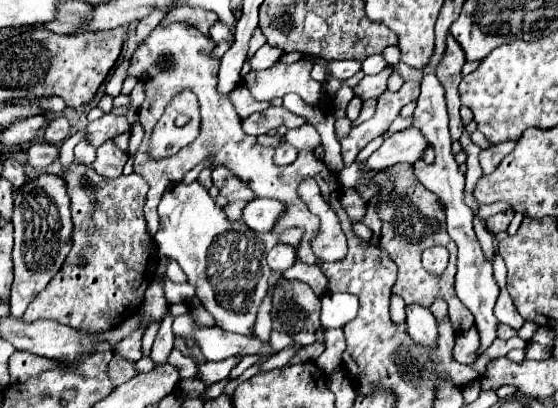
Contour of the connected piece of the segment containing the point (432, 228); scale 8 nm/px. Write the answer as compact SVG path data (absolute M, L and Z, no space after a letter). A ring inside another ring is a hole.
M395 164L391 168L375 172L373 182L379 186L379 192L375 194L375 206L377 206L379 218L383 220L377 248L385 252L391 260L395 260L395 264L401 268L399 278L391 292L401 296L407 306L419 304L425 308L433 304L435 296L441 296L449 304L449 318L455 332L463 332L471 328L473 316L471 312L467 312L467 306L455 296L455 290L453 290L453 278L455 278L455 266L457 266L457 244L447 234L445 212L439 198L415 180L413 164ZM429 246L445 246L451 254L449 266L441 276L429 274L421 266L421 252Z

